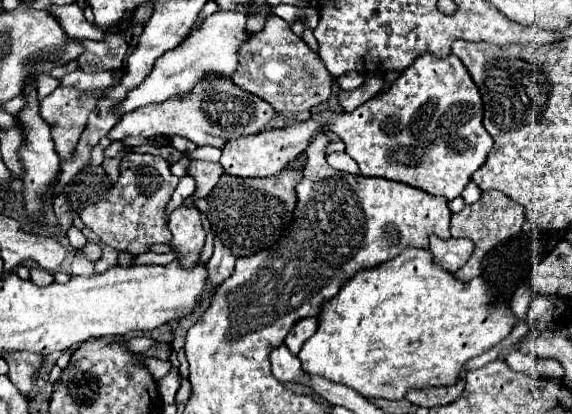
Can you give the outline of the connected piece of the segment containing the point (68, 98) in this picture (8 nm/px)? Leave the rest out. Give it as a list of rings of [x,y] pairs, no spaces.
[[[57,87],[41,101],[41,117],[51,127],[55,151],[61,161],[73,159],[81,133],[87,125],[87,117],[95,109],[95,105],[79,105],[79,101],[75,101],[79,93],[83,91]]]

